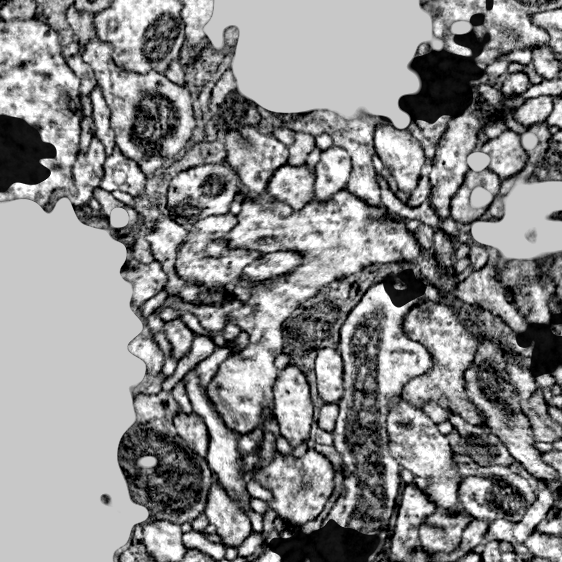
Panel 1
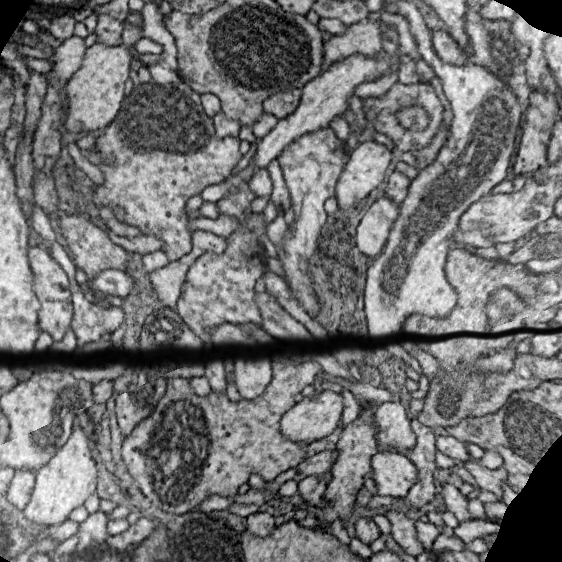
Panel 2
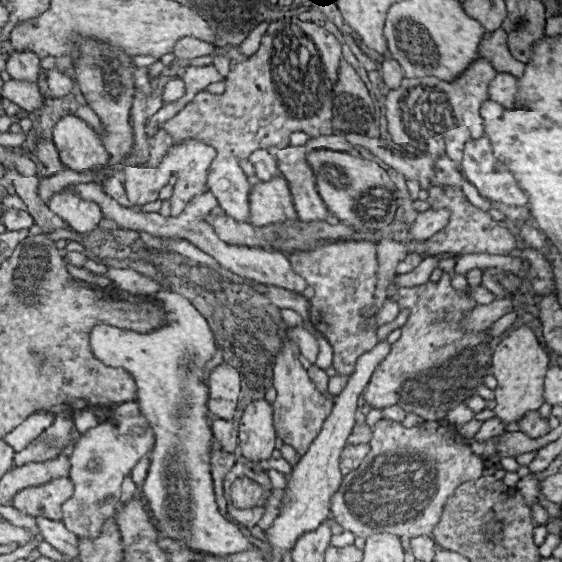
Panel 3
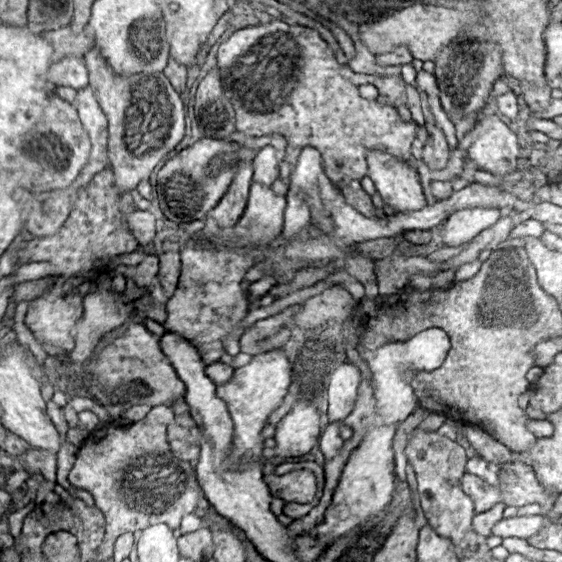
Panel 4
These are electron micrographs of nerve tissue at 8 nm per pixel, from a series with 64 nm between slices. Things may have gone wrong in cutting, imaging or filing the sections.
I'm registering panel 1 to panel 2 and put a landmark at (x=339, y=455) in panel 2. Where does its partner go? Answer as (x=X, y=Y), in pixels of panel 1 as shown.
(x=446, y=140)

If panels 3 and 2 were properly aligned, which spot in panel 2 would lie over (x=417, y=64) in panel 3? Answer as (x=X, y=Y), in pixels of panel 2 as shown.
(x=78, y=387)

